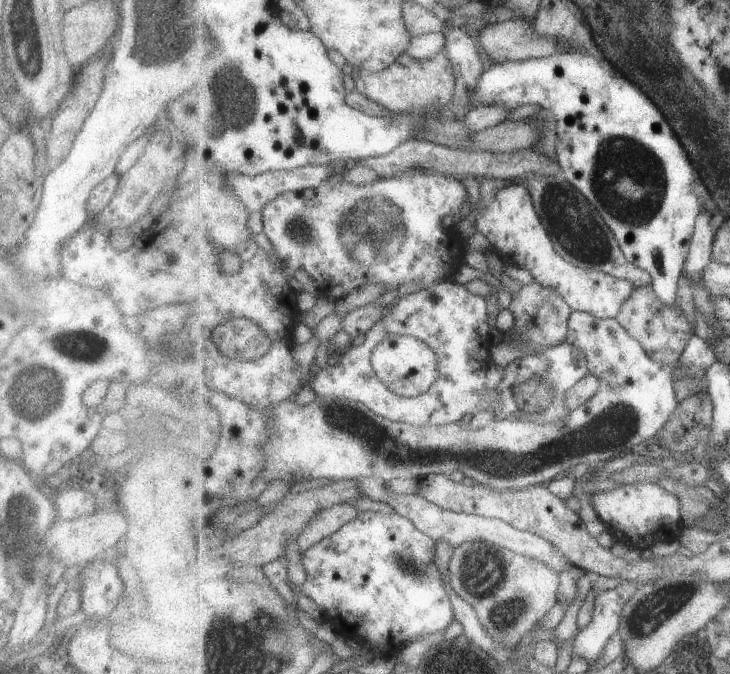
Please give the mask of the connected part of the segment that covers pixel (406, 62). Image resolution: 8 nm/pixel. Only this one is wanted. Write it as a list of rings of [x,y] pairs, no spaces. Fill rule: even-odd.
[[[448,46],[442,50],[442,54],[434,60],[414,60],[412,56],[408,56],[408,52],[404,53],[392,66],[378,72],[370,72],[354,70],[352,75],[356,82],[356,90],[368,98],[372,98],[378,104],[384,104],[388,110],[392,112],[409,112],[421,111],[426,106],[434,106],[438,102],[452,102],[457,99],[454,96],[456,90],[456,78],[450,64],[452,60],[448,58]]]

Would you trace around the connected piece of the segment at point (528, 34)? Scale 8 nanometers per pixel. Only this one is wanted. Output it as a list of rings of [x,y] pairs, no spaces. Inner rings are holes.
[[[522,18],[489,24],[477,38],[479,48],[490,56],[494,64],[506,60],[526,60],[552,56],[564,52],[566,46],[560,46],[556,40],[538,38],[536,24],[528,26]]]

